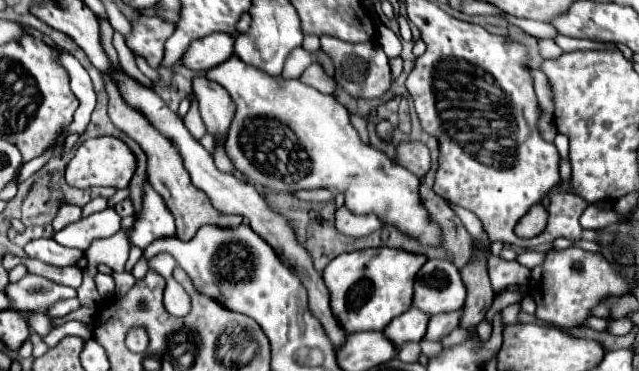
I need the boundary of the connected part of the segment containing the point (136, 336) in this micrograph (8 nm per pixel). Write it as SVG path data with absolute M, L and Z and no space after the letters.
M144 327L130 329L130 331L126 333L126 345L128 345L130 351L142 353L142 351L148 347L148 335L146 335L146 329L144 329Z

